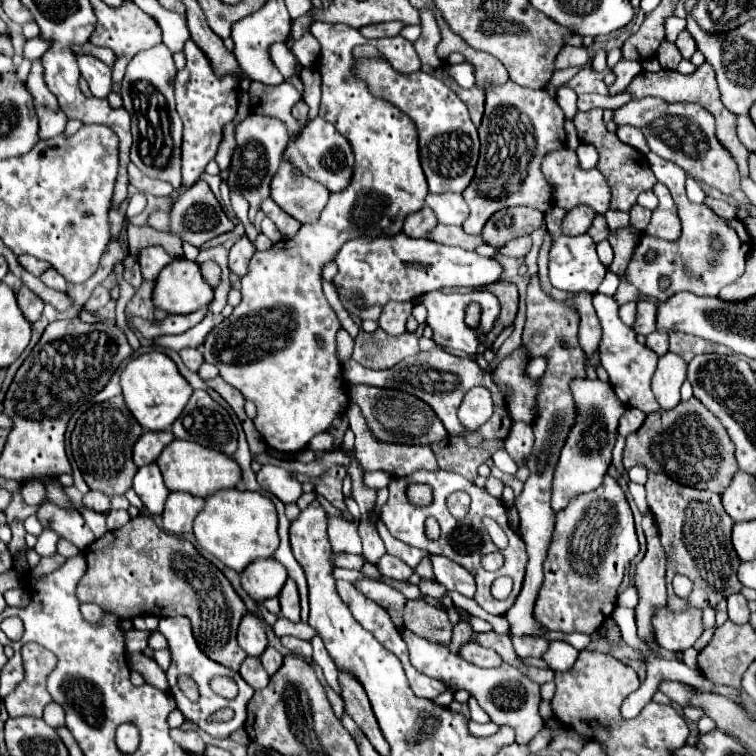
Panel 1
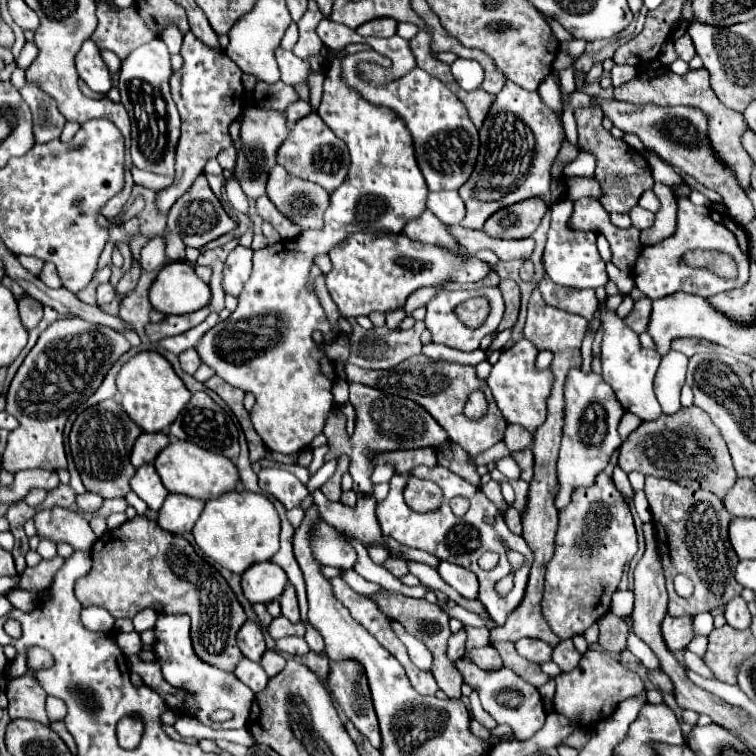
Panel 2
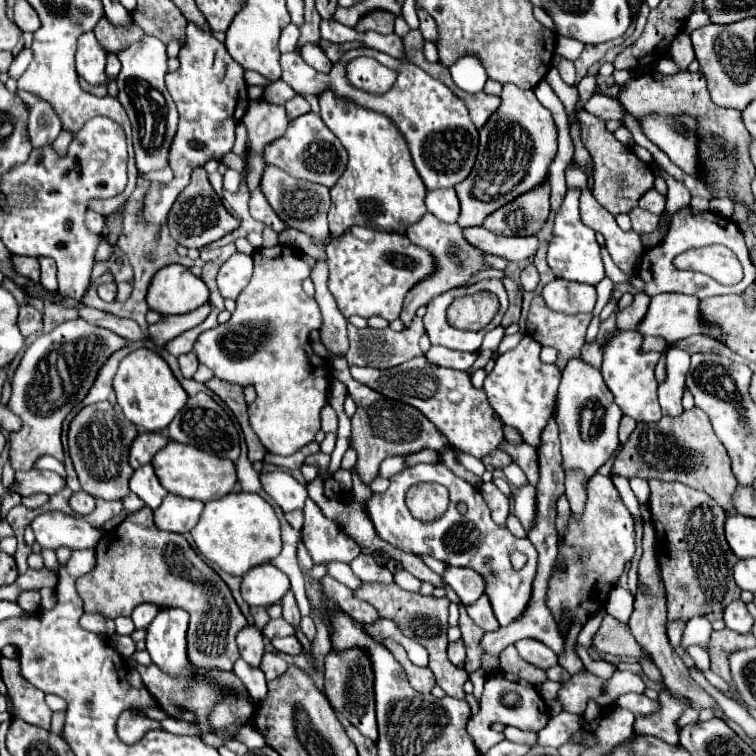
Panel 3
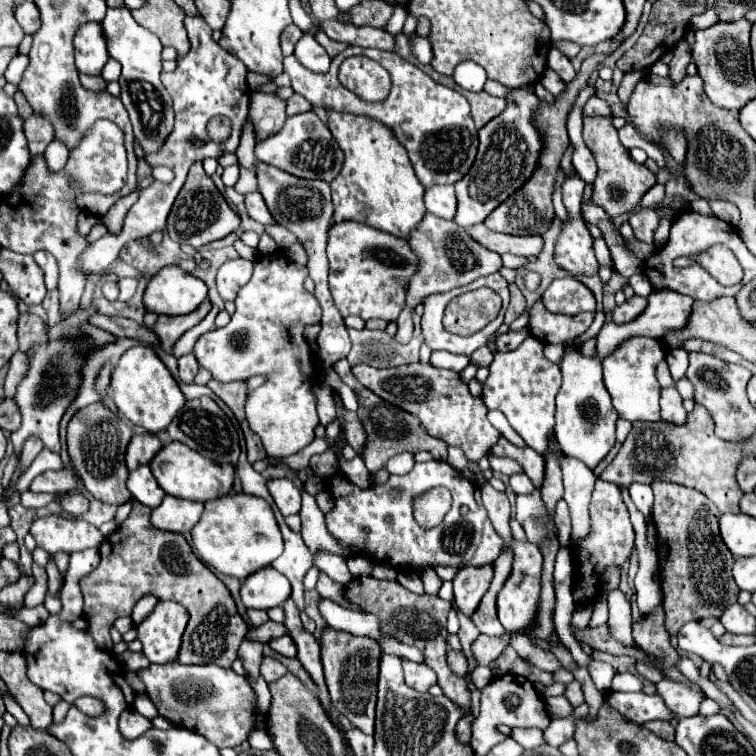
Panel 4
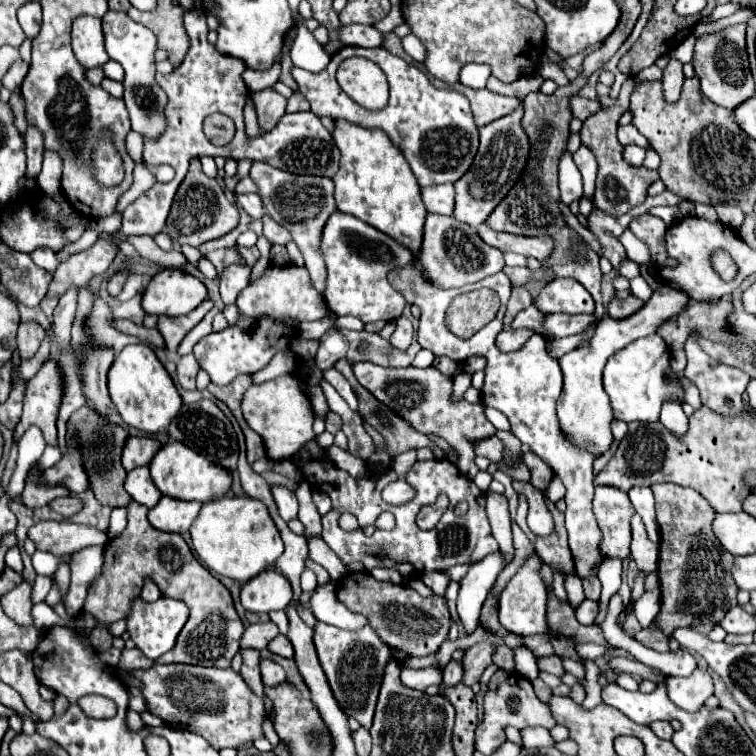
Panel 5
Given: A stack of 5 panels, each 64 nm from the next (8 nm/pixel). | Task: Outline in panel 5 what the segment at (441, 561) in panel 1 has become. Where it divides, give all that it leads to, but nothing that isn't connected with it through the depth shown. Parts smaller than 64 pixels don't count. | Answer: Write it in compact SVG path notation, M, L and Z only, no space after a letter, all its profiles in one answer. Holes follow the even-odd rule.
M502 550L488 554L480 562L472 564L468 574L460 580L460 594L456 600L458 616L466 628L466 634L472 634L478 626L482 604L494 586L498 574L508 566Z

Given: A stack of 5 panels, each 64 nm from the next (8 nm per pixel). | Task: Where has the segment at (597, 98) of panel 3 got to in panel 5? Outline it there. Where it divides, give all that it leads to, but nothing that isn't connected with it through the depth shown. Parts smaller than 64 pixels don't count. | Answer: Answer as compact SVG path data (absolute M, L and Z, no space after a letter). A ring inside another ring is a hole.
M572 96L570 98L570 108L572 108L572 116L586 120L590 114L600 110L600 102L598 100L586 100L582 96Z

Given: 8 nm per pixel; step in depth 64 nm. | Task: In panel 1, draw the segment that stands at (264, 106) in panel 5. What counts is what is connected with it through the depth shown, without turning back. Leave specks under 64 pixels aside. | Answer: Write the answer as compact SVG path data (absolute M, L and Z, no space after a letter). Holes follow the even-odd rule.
M250 114L242 124L236 126L236 152L232 156L230 166L230 178L228 186L234 192L240 192L250 202L250 218L254 220L256 210L260 208L260 200L270 196L270 180L274 172L278 170L278 164L282 160L282 152L288 146L288 130L282 120Z

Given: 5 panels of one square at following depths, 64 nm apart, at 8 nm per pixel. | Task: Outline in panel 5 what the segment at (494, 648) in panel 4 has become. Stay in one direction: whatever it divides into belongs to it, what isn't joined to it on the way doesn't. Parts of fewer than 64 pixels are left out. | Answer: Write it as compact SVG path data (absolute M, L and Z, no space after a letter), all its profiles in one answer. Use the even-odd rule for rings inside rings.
M474 644L472 648L468 648L464 652L464 658L462 658L464 678L462 678L462 682L466 686L480 682L480 676L486 670L486 666L492 664L492 652L494 652L492 644Z

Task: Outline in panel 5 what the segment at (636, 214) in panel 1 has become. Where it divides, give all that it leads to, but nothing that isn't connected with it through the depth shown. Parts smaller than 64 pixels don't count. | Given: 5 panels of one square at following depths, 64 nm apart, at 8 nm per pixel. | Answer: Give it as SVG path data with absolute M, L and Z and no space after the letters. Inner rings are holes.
M642 214L636 220L630 222L630 230L636 238L640 238L648 250L650 250L650 264L656 270L662 268L674 268L678 262L674 258L668 256L666 252L666 230L668 226L664 224L664 220L650 216L650 214Z

